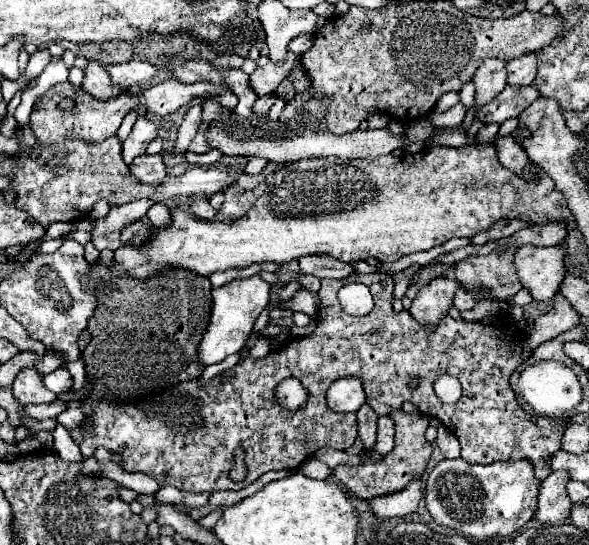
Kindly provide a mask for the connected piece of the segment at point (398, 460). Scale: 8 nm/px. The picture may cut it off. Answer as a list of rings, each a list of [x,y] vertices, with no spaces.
[[[395,410],[390,417],[395,424],[394,450],[386,456],[382,456],[382,460],[372,460],[370,458],[370,450],[362,450],[358,456],[362,458],[362,462],[358,466],[346,466],[340,464],[334,468],[334,478],[338,482],[342,482],[350,492],[354,492],[358,498],[374,498],[374,496],[384,496],[384,494],[392,494],[398,492],[400,488],[404,488],[414,476],[420,476],[426,470],[426,464],[432,456],[432,442],[428,442],[424,438],[424,430],[428,426],[428,418],[420,412],[414,414],[404,414],[402,410]]]

